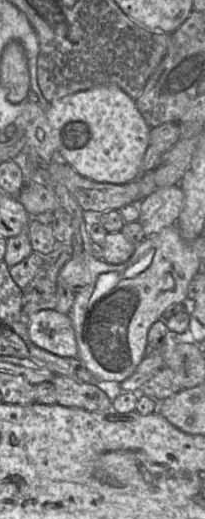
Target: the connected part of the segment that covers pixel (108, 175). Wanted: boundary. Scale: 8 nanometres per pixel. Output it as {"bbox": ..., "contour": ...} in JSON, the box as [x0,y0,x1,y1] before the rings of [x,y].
{"bbox":[45,84,151,183],"contour":[[[103,84],[48,103],[45,114],[55,149],[80,175],[96,182],[128,183],[141,174],[141,163],[150,145],[151,127],[139,112],[135,100],[115,84]]]}

